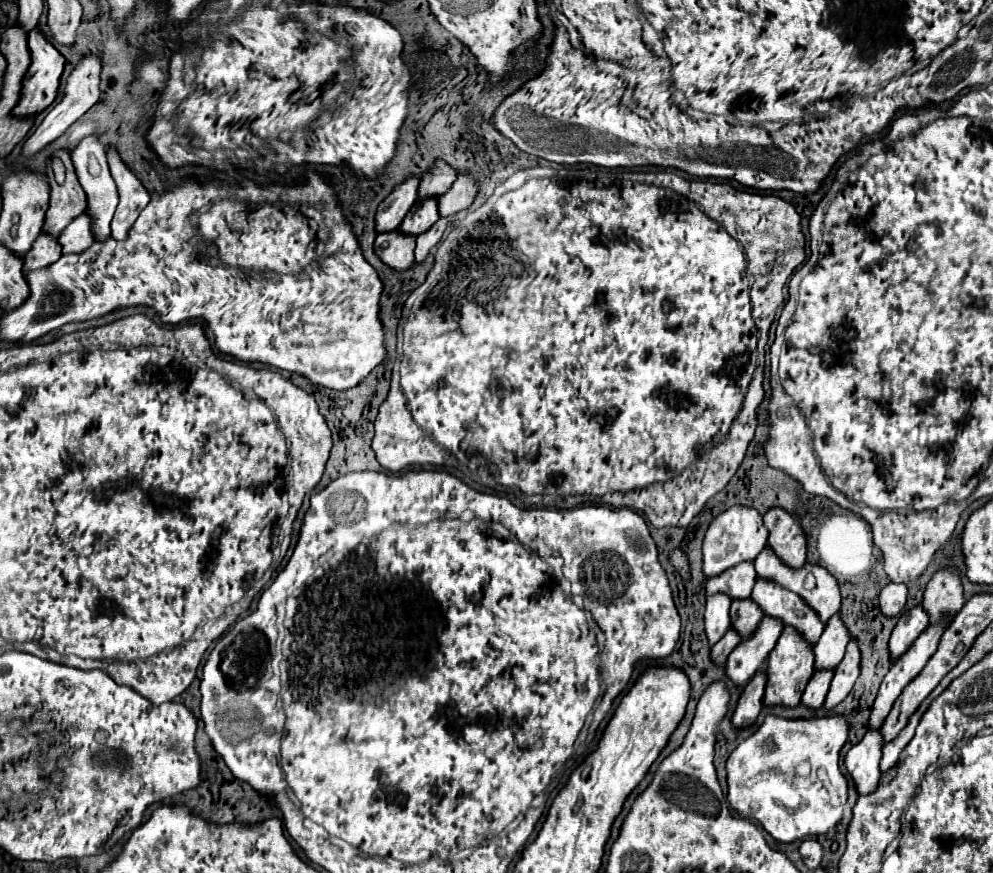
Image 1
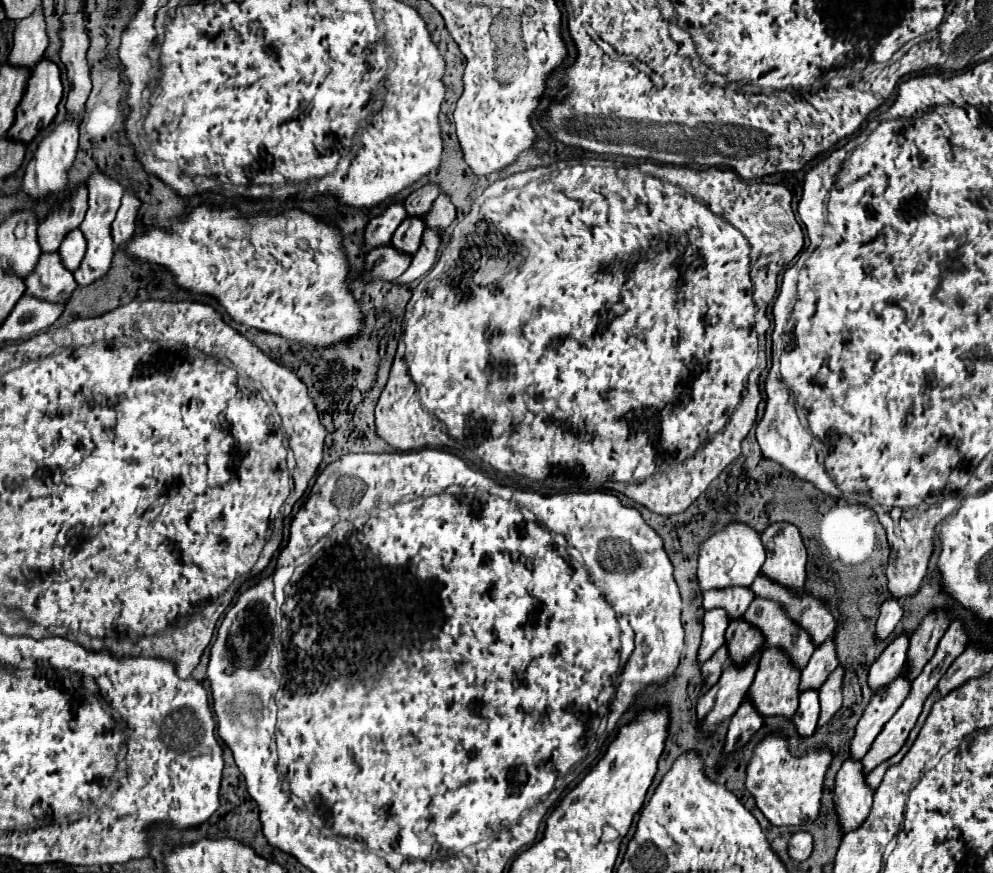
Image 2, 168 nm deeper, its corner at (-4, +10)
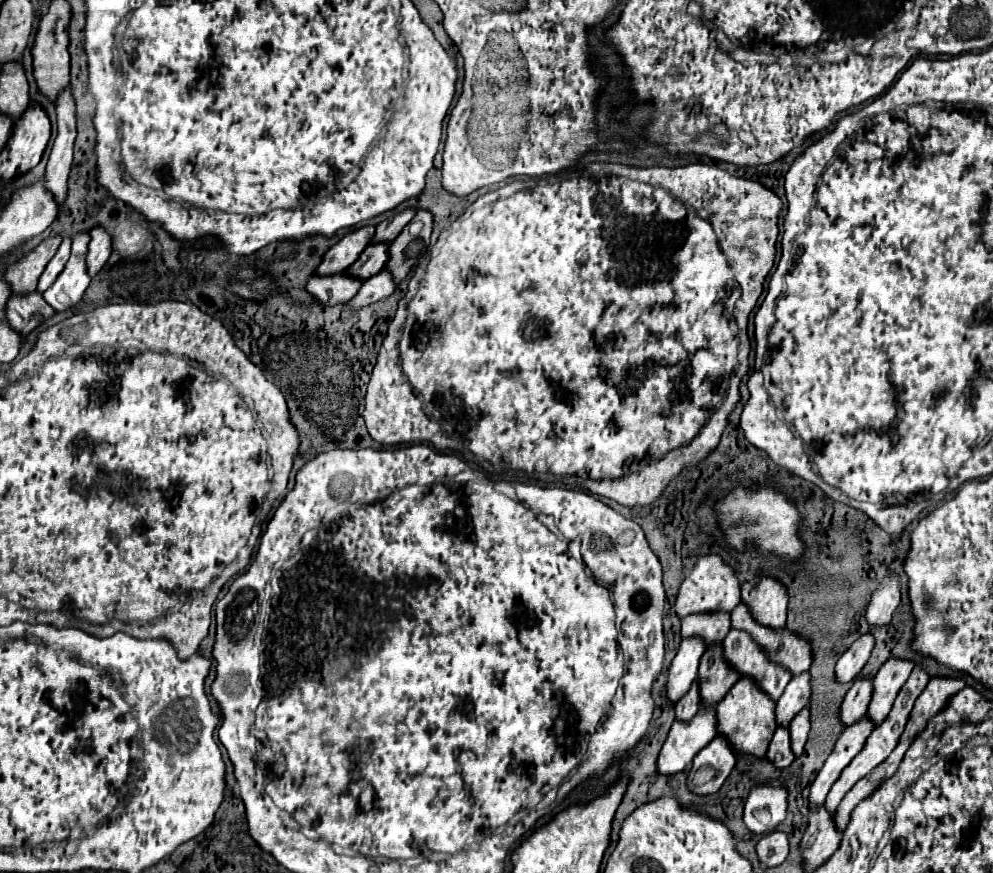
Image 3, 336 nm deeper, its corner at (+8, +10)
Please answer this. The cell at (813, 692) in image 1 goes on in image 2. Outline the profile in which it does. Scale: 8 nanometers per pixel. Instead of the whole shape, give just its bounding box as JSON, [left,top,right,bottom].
[794,690,820,736]

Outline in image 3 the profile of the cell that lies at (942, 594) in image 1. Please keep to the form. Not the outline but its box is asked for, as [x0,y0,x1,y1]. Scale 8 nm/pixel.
[866,658,914,726]

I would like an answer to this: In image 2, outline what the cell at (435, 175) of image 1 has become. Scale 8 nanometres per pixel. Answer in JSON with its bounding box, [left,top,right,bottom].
[404,182,440,216]

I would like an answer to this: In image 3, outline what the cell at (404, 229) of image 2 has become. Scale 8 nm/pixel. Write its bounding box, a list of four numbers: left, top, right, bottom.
[348,244,388,280]

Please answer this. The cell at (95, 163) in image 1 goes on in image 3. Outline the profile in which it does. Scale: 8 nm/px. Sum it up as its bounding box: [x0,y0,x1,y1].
[44,234,90,312]

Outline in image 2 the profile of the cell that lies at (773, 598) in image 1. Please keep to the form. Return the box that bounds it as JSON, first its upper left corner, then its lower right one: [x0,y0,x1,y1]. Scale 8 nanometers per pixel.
[744,596,816,668]

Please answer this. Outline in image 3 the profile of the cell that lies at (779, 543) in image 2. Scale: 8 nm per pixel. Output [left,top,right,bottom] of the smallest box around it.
[742,574,788,630]

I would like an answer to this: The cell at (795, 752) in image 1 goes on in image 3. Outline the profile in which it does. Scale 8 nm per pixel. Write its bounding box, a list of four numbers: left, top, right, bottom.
[742,788,786,834]

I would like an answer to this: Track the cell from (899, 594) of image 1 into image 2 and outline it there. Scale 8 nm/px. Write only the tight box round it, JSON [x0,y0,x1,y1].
[876,600,902,640]

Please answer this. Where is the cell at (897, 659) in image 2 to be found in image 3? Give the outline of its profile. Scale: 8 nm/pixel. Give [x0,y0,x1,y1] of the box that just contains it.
[840,680,872,728]

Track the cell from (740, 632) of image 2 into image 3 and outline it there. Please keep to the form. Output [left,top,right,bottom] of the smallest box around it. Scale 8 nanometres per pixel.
[698,646,740,708]

